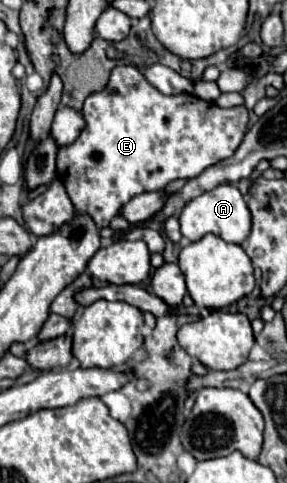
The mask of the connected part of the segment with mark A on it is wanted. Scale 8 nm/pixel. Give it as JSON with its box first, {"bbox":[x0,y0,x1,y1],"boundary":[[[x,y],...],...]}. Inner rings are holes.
{"bbox":[180,183,250,243],"boundary":[[[224,183],[212,191],[198,195],[196,199],[184,205],[180,213],[180,229],[182,229],[182,235],[190,241],[198,241],[208,233],[214,233],[228,243],[242,243],[250,233],[250,211],[238,187],[232,183]]]}

